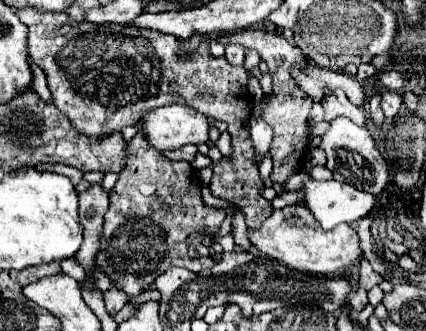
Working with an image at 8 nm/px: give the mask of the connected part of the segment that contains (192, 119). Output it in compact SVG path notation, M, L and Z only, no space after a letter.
M163 105L163 107L157 107L153 109L151 113L145 113L141 119L141 131L143 135L151 141L151 145L159 151L165 151L165 149L179 149L183 145L199 145L199 143L205 143L209 139L209 119L201 113L197 113L195 109L187 107L187 105Z

